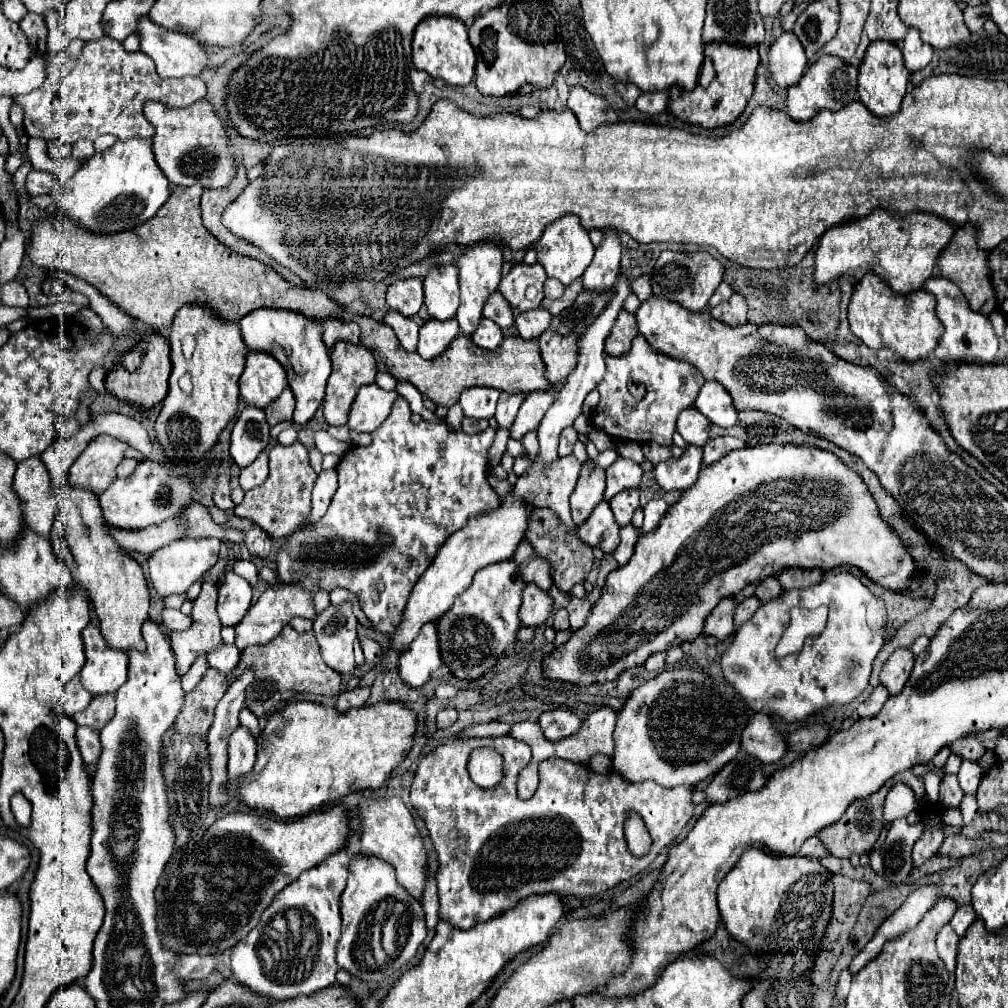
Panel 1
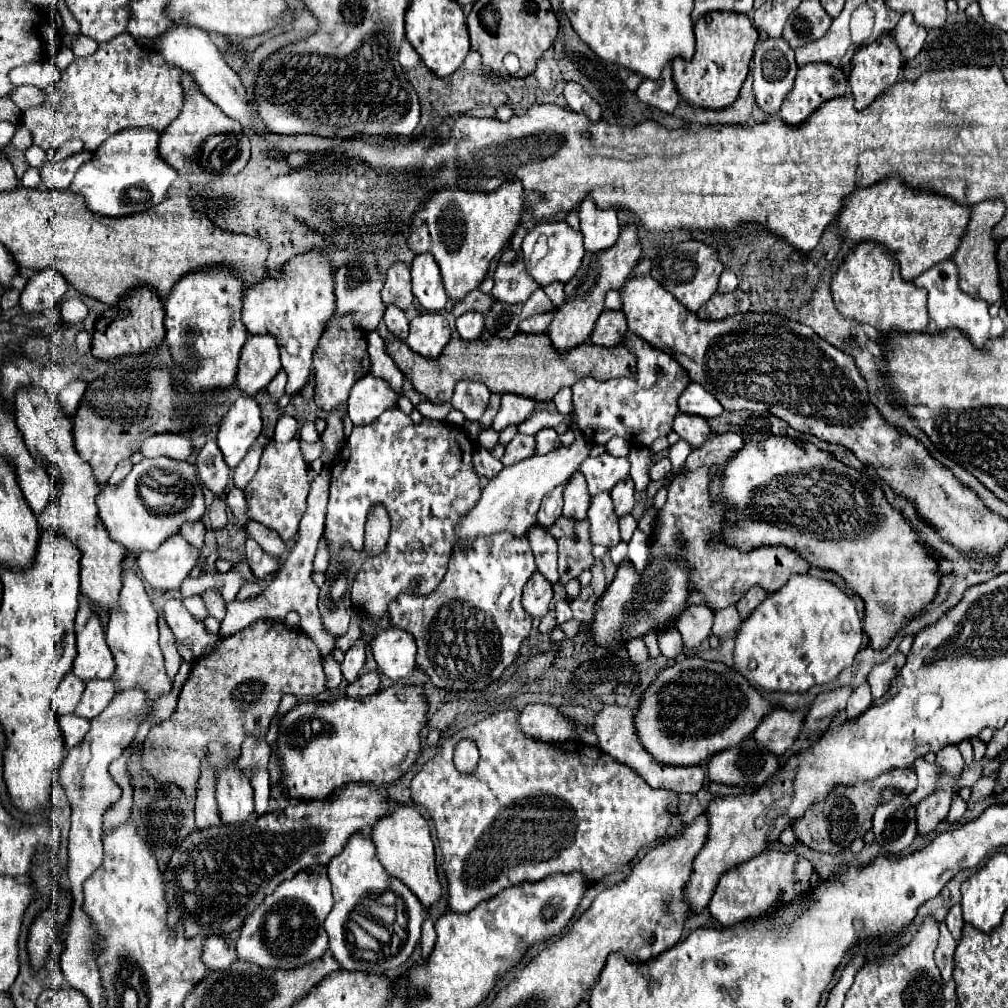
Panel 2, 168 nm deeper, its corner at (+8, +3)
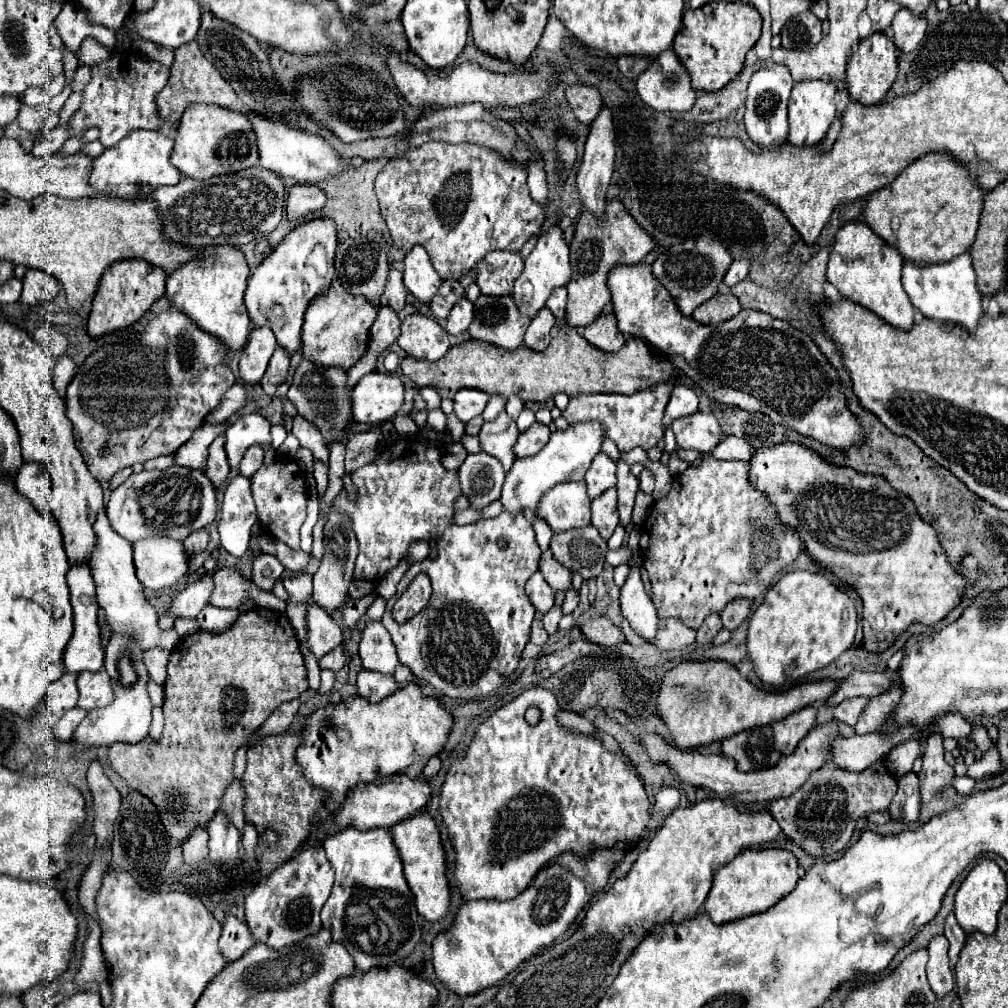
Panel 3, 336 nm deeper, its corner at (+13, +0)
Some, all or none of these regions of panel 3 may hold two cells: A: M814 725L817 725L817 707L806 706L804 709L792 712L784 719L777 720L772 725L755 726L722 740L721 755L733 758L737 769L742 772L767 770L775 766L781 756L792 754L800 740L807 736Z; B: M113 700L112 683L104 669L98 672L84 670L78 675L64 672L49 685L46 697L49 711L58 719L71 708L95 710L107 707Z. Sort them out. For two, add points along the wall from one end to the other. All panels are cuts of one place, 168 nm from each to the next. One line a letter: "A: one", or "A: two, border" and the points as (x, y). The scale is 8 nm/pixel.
A: two, border (772, 725), (774, 744), (782, 755)
B: two, border (77, 675), (75, 679), (78, 693), (77, 706)

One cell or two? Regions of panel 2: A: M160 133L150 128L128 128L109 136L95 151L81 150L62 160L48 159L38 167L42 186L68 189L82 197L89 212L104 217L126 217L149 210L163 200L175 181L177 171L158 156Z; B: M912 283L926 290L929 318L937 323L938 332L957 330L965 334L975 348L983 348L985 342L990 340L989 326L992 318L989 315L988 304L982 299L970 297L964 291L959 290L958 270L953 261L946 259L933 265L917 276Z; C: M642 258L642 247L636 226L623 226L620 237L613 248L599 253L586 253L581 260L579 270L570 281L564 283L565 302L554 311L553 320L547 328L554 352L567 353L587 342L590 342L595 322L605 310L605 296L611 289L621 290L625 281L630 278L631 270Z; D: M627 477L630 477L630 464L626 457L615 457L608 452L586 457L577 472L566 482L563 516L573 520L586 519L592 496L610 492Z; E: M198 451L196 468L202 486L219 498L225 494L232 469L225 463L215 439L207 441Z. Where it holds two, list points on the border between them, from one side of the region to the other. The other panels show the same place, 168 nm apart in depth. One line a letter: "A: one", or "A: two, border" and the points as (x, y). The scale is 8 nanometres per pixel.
A: two, border (92, 152), (89, 158), (74, 173), (68, 188)
B: one
C: one
D: two, border (578, 469), (585, 479), (588, 491), (592, 495)
E: one

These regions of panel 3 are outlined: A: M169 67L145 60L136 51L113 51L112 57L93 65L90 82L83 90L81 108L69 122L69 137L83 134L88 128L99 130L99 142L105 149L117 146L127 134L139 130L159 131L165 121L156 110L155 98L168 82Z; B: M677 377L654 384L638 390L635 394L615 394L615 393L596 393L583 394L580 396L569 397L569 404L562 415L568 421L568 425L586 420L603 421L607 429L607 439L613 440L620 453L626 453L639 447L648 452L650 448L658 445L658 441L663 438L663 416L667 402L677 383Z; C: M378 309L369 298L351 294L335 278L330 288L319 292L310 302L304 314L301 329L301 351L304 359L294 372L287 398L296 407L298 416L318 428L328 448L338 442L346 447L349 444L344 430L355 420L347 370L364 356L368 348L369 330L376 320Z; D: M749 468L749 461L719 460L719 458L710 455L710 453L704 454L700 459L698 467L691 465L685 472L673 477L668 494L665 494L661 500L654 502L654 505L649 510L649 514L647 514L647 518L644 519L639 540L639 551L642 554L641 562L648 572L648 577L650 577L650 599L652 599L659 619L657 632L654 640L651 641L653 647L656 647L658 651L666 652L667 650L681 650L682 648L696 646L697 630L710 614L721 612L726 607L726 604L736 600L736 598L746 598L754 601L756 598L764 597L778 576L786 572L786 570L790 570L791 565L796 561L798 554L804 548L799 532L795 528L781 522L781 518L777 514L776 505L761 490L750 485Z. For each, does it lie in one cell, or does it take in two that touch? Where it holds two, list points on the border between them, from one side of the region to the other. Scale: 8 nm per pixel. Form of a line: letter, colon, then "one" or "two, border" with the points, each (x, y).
A: one
B: one
C: two, border (304, 359), (307, 358), (326, 366), (339, 365), (346, 371)
D: two, border (659, 619), (662, 617), (675, 617), (696, 631)

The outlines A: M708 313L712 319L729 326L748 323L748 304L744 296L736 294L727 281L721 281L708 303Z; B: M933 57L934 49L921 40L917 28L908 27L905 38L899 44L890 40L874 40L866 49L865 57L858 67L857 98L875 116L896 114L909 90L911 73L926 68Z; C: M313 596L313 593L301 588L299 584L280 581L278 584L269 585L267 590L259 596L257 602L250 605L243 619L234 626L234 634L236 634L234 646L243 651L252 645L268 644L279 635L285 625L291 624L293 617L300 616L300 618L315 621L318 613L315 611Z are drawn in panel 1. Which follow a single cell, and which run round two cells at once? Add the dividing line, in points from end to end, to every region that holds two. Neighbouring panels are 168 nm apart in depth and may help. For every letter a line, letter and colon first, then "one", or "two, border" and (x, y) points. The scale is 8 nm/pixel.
A: two, border (735, 293), (726, 300), (708, 307)
B: two, border (899, 44), (904, 66), (910, 73)
C: one

